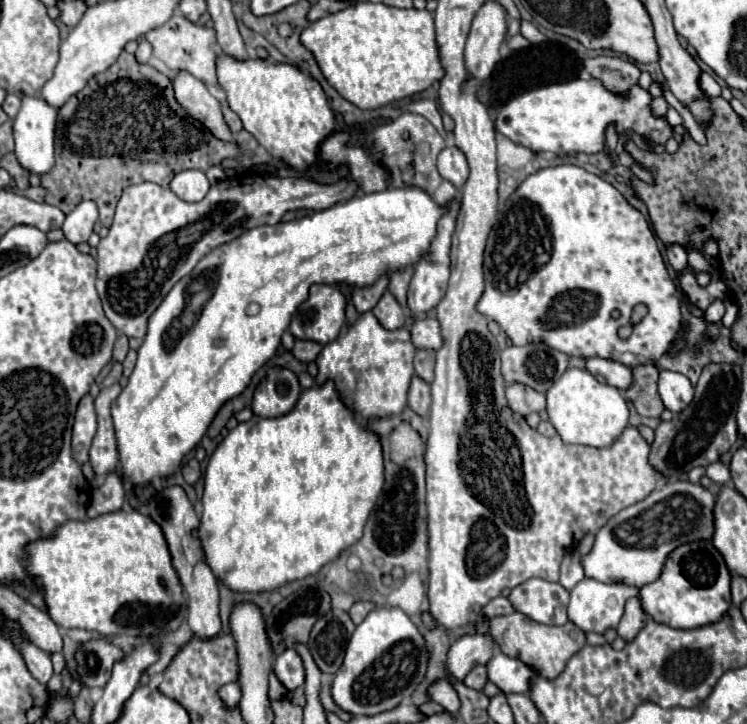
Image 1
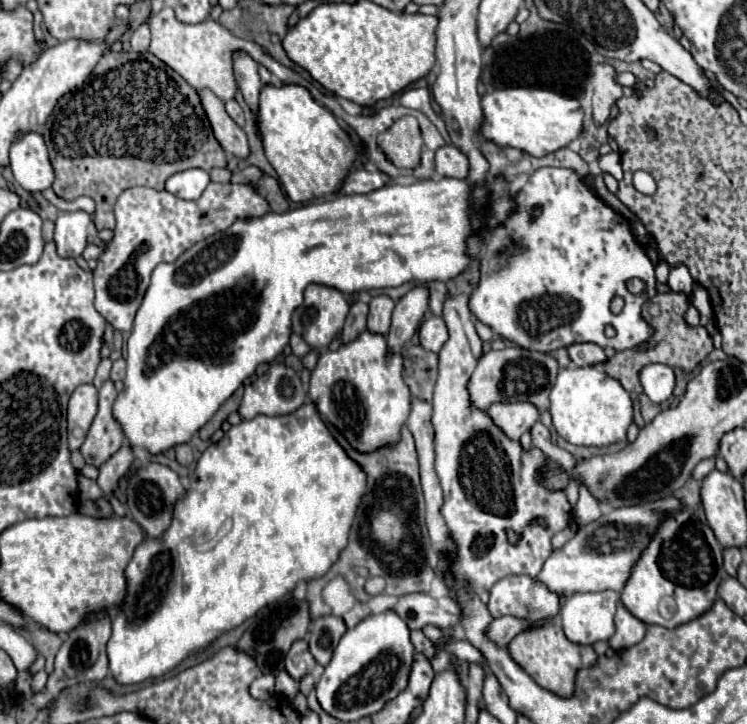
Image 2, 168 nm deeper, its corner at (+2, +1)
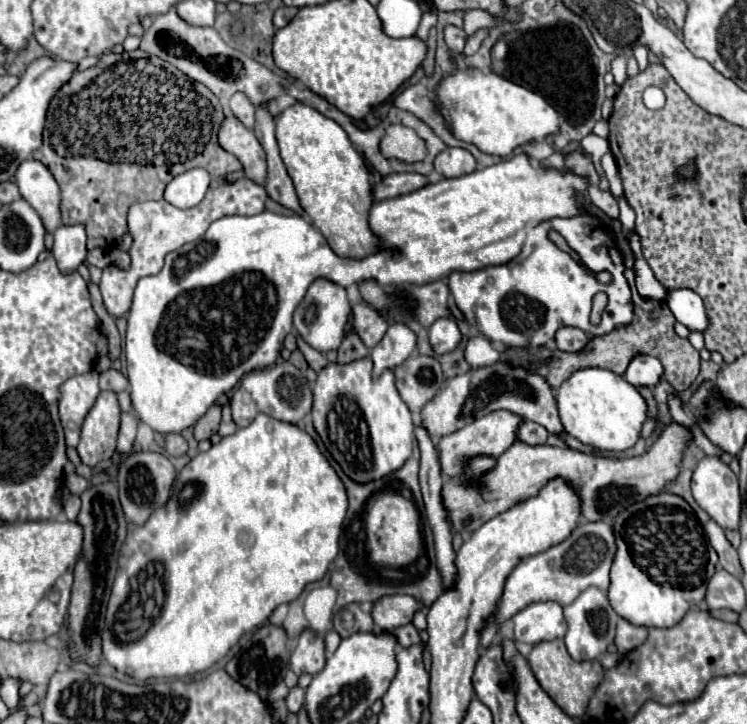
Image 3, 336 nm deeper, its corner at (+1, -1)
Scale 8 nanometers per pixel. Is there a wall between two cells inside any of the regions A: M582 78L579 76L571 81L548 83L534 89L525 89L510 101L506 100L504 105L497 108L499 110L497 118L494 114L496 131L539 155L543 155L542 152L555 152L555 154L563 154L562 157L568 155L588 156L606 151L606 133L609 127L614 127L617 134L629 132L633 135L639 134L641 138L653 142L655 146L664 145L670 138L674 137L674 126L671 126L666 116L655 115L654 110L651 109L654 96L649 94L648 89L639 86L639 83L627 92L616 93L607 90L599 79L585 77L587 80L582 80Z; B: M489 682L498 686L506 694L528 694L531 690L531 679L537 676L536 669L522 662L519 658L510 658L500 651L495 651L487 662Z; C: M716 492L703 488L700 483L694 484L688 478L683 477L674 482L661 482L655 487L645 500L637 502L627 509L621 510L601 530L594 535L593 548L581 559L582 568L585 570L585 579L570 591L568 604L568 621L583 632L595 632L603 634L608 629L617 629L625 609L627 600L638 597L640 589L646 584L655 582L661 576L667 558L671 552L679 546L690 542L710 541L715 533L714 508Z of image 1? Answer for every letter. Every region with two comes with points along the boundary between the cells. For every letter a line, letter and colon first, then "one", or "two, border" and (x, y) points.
A: one
B: one
C: two, border (585, 577), (593, 577), (604, 582), (627, 583), (639, 589)

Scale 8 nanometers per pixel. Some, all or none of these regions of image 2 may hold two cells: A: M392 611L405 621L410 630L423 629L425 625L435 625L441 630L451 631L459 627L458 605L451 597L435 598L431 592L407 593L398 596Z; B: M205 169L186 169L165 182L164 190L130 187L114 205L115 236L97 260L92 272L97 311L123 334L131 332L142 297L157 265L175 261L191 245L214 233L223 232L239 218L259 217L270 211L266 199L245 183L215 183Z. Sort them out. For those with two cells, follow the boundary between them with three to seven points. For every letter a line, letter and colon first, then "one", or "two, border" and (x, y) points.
A: one
B: two, border (211, 179), (202, 193), (194, 200), (186, 200), (164, 190)

